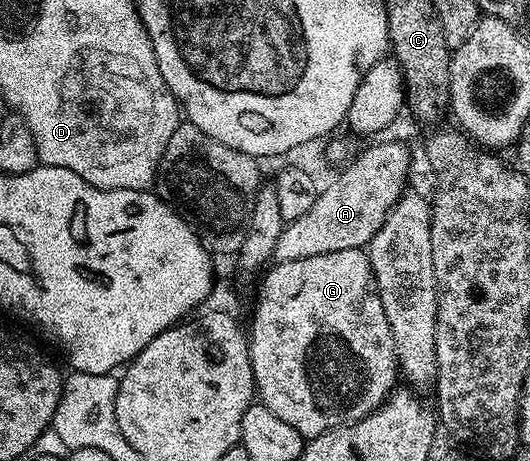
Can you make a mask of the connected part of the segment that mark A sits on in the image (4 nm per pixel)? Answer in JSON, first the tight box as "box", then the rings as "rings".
{"box":[273,142,410,263],"rings":[[[400,142],[368,146],[327,189],[325,186],[319,192],[308,215],[283,224],[273,260],[292,263],[292,259],[312,259],[312,255],[328,255],[332,251],[365,250],[376,231],[380,231],[388,211],[402,198],[409,173],[410,153]]]}

